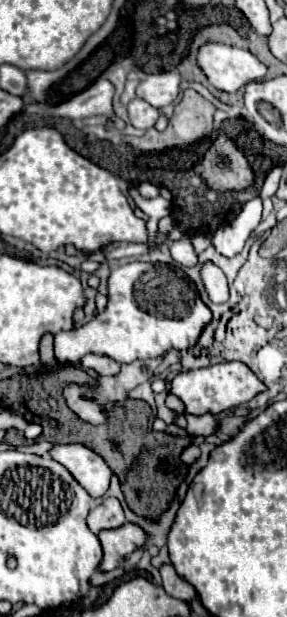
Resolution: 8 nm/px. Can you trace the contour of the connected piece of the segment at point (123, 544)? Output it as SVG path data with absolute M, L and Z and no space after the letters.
M128 522L120 528L100 532L98 538L104 548L100 570L116 570L128 554L132 554L136 548L142 548L148 542L148 534L140 526Z

